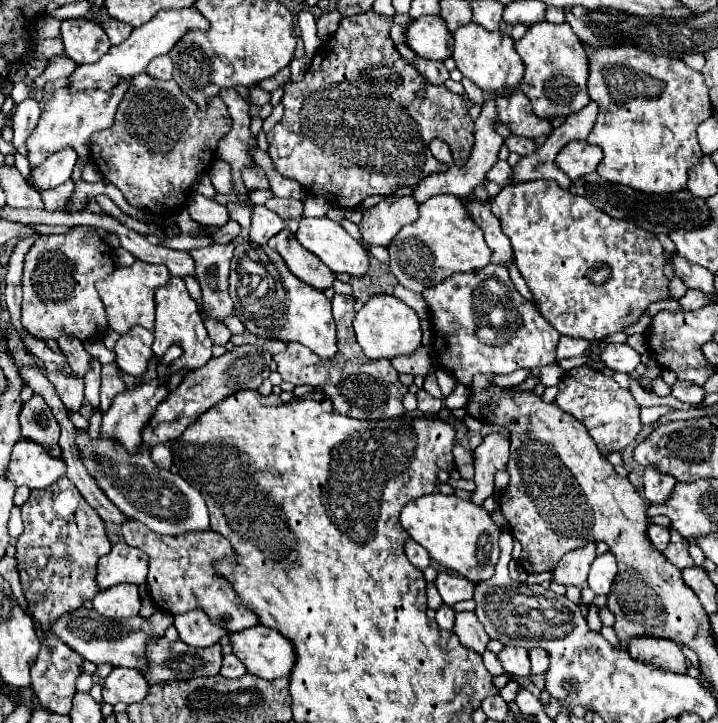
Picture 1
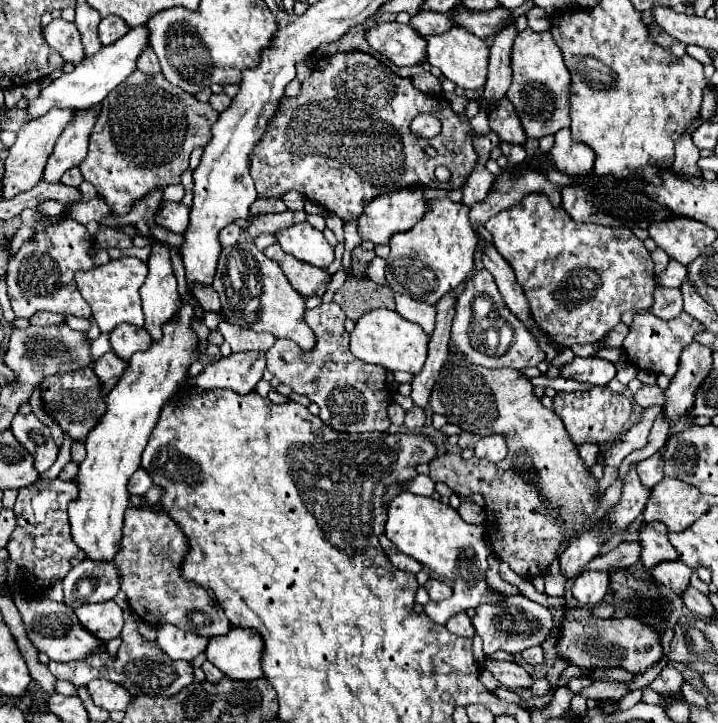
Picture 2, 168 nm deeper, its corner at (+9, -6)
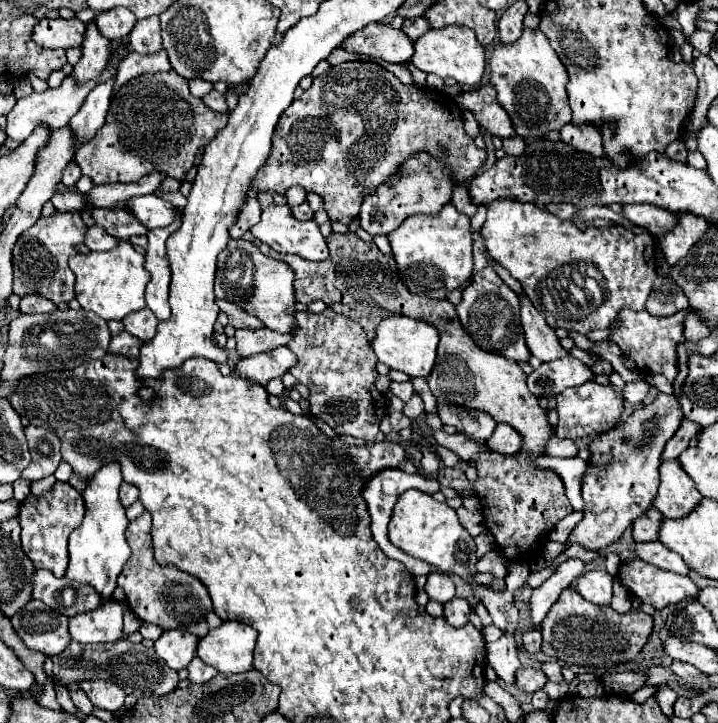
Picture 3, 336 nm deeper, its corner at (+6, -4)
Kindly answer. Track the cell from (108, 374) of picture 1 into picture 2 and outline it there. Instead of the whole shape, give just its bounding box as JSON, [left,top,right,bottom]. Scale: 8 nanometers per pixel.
[93,351,127,395]

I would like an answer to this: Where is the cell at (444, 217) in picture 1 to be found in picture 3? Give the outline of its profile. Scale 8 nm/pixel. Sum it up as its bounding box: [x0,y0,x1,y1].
[388,203,474,299]

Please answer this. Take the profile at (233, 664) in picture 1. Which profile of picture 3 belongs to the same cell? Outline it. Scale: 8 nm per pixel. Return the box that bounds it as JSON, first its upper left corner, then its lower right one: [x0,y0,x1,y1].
[186,657,218,683]

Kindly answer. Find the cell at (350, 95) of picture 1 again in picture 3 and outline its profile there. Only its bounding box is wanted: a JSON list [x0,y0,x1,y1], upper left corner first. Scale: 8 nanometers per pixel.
[250,61,486,225]

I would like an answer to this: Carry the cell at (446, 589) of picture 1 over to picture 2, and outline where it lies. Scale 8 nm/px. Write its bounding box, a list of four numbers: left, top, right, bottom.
[425,579,451,601]

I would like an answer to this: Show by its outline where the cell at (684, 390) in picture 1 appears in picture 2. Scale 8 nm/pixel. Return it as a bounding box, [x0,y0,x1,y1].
[635,385,665,407]

